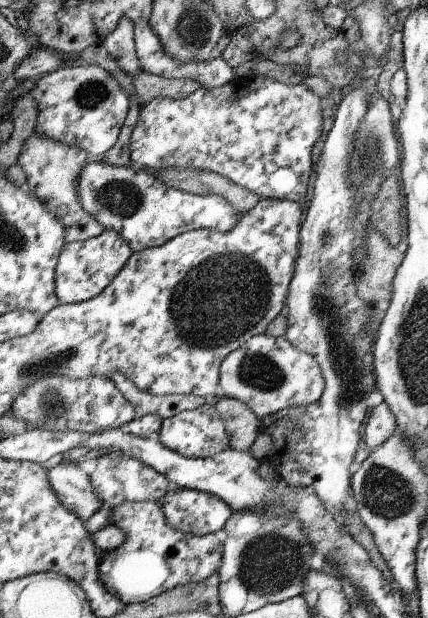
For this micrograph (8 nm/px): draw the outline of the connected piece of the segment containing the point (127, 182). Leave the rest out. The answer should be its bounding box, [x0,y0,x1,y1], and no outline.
[77,159,239,252]

